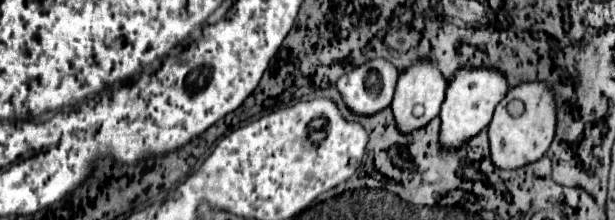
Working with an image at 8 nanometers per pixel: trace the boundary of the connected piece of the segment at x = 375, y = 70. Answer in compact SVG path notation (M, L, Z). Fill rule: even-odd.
M372 60L344 74L336 88L346 108L356 116L374 116L392 104L396 68L386 60Z

